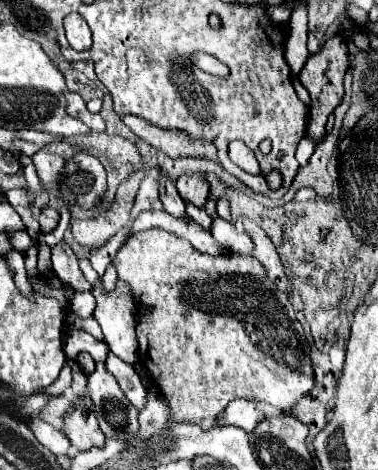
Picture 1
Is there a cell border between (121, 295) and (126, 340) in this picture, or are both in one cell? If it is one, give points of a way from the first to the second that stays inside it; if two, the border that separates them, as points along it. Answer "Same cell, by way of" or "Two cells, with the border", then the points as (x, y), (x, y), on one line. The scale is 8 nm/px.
Same cell, by way of (118, 318)

